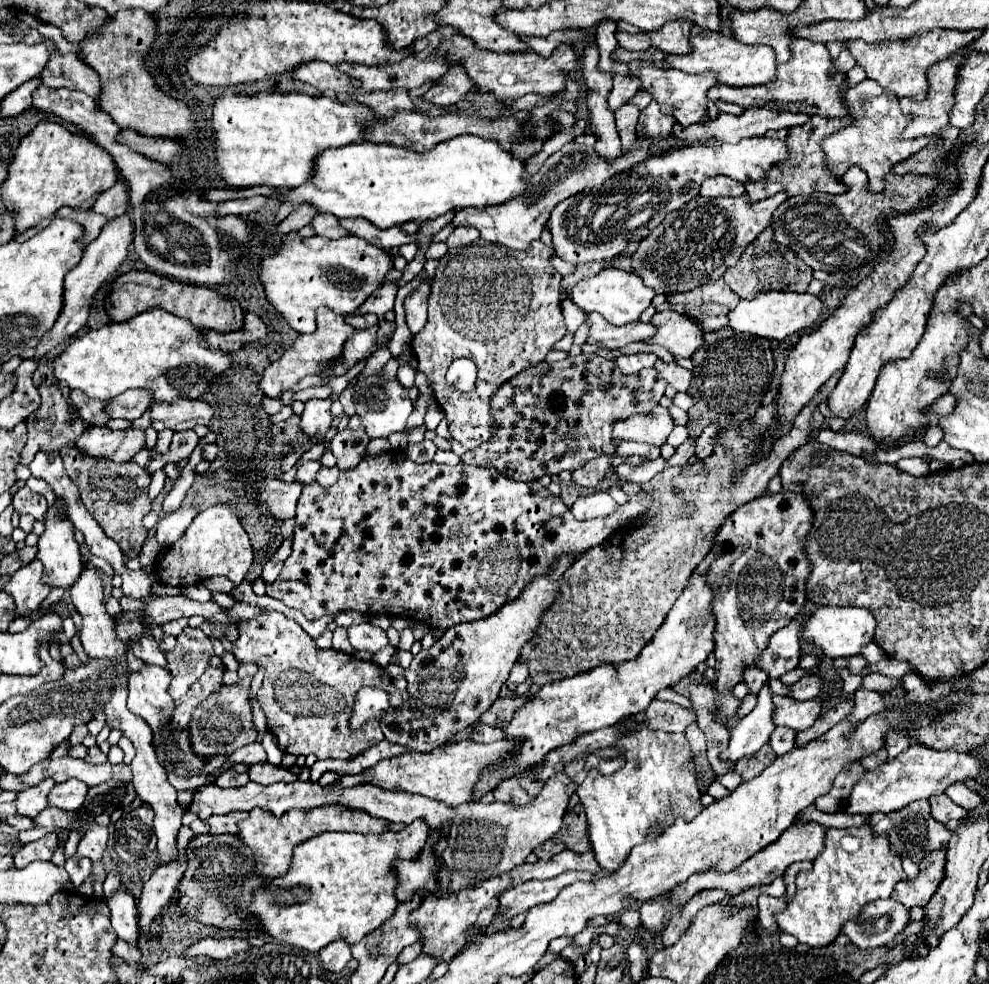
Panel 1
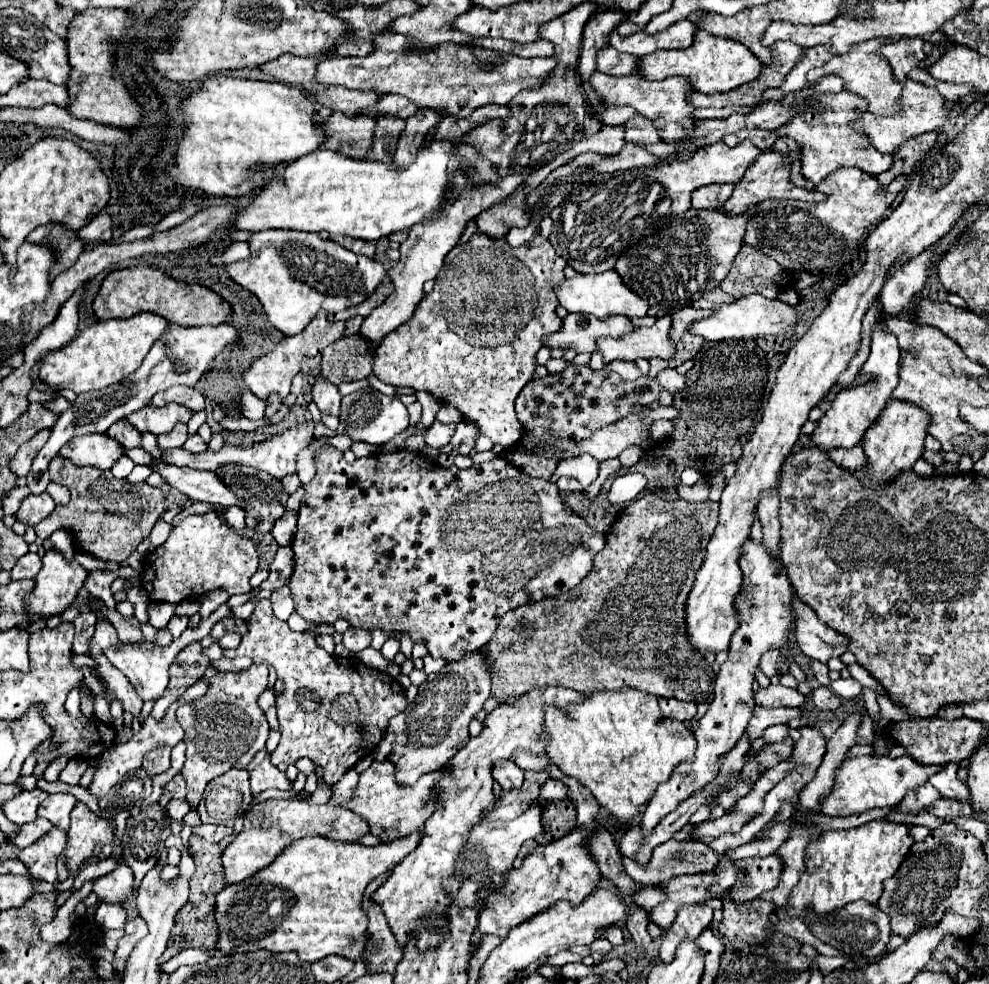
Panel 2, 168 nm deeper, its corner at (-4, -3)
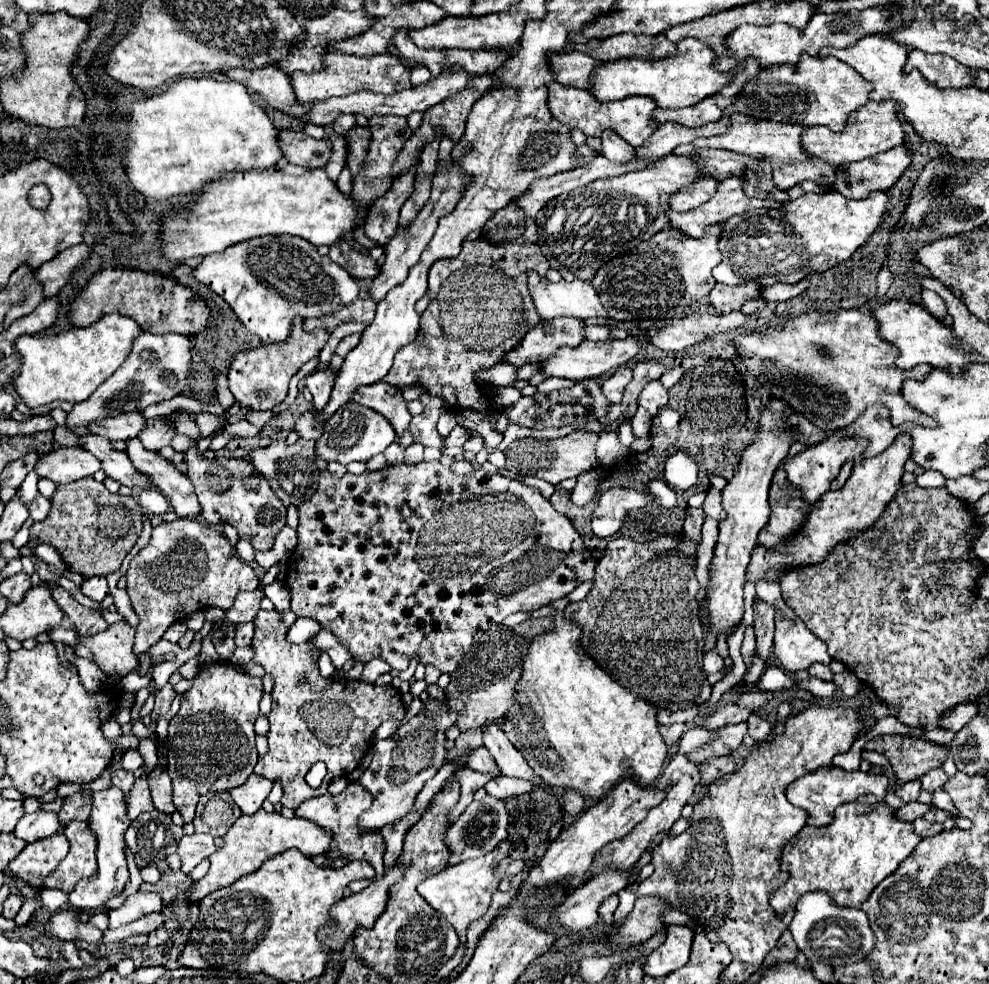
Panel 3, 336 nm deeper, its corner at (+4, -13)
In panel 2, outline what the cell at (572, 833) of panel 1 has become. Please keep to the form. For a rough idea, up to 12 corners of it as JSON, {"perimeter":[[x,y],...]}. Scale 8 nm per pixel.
{"perimeter":[[570,800],[546,804],[542,826],[548,840],[576,826]]}

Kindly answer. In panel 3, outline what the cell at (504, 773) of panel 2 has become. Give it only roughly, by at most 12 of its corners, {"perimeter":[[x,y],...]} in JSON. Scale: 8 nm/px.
{"perimeter":[[484,746],[468,756],[468,768],[500,776],[492,754]]}

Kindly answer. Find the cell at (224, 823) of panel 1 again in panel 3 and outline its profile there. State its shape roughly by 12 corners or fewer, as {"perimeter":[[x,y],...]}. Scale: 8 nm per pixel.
{"perimeter":[[208,834],[182,836],[176,852],[188,874],[216,852]]}

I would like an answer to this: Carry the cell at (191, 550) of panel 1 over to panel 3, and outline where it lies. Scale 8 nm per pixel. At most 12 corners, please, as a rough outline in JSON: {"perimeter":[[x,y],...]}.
{"perimeter":[[154,526],[130,560],[136,656],[260,584],[222,530]]}

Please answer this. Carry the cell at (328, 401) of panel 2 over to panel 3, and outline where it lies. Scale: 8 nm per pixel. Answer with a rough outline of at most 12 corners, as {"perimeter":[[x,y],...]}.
{"perimeter":[[324,366],[306,376],[314,408],[328,404],[336,370]]}

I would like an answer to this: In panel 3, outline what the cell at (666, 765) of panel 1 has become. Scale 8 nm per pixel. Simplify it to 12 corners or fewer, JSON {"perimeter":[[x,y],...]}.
{"perimeter":[[554,612],[502,730],[550,786],[650,786],[656,708]]}

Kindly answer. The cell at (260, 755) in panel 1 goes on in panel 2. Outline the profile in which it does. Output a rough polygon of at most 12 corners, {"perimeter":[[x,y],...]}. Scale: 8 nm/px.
{"perimeter":[[172,799],[170,814],[182,820],[192,809],[186,800]]}

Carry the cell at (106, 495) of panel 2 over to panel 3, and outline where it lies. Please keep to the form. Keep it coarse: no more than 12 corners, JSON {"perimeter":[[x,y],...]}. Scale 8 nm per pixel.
{"perimeter":[[58,486],[30,536],[82,578],[118,570],[142,532],[132,496]]}

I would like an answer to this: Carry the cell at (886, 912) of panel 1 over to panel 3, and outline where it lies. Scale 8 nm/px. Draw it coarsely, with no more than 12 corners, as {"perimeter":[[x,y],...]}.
{"perimeter":[[828,892],[796,902],[790,932],[810,962],[862,962],[868,916]]}

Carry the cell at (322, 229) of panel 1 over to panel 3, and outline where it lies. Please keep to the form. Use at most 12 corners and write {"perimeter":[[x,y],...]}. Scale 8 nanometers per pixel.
{"perimeter":[[346,240],[328,256],[352,278],[376,278],[378,260],[356,252]]}

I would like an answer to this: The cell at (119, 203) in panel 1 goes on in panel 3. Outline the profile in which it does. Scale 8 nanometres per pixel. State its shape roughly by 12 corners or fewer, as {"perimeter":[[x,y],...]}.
{"perimeter":[[86,244],[60,252],[36,270],[44,298],[66,284],[72,270],[88,258]]}

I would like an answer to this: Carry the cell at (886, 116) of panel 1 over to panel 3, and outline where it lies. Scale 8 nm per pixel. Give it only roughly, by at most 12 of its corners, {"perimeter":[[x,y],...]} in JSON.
{"perimeter":[[730,116],[720,136],[696,148],[764,158],[772,182],[790,190],[804,180],[832,184],[836,166],[804,152],[802,124]]}

